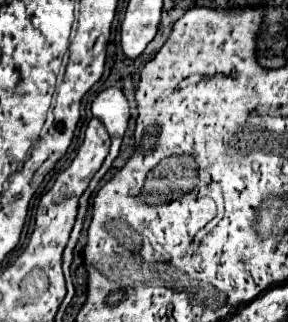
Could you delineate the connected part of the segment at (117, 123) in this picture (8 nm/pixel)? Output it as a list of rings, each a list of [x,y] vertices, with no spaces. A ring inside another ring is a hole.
[[[106,88],[94,98],[92,114],[94,114],[94,118],[98,118],[106,126],[106,130],[112,138],[110,156],[106,160],[106,166],[110,166],[110,162],[120,152],[120,144],[122,144],[124,132],[128,128],[130,104],[128,104],[128,100],[126,100],[126,96],[122,94],[120,88]]]

